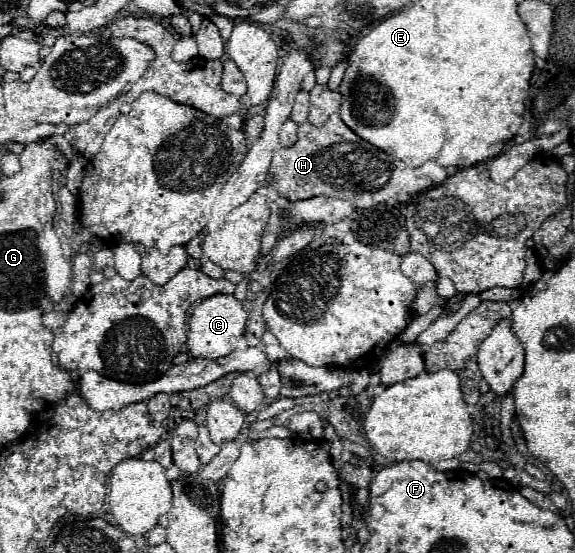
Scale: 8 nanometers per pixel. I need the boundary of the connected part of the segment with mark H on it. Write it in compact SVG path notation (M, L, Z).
M332 115L330 121L322 127L302 123L298 127L296 145L276 149L270 171L280 197L300 201L310 199L314 195L332 195L348 199L358 209L376 205L376 203L362 203L362 195L398 195L408 201L412 195L444 183L450 175L436 161L426 161L422 167L414 169L406 167L400 159L392 159L392 155L360 139L352 129L344 125L344 121L338 115Z

